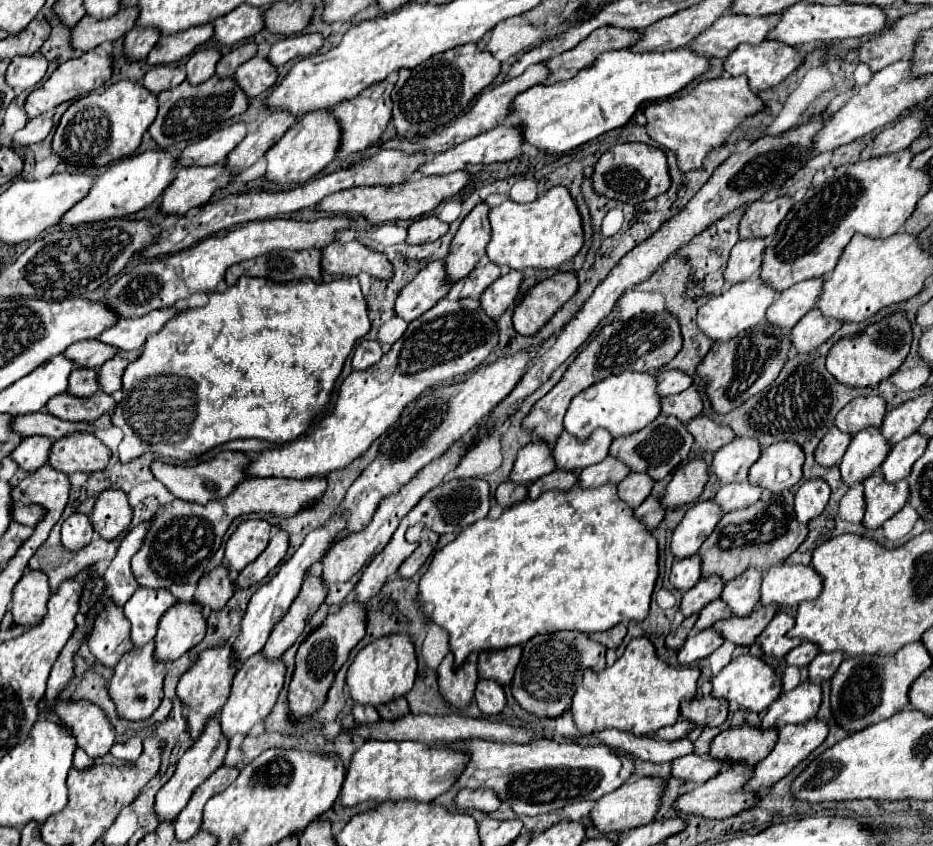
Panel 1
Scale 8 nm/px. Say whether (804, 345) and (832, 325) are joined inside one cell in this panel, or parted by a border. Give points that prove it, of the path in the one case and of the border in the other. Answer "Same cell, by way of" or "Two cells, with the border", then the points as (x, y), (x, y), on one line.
Same cell, by way of (819, 335)

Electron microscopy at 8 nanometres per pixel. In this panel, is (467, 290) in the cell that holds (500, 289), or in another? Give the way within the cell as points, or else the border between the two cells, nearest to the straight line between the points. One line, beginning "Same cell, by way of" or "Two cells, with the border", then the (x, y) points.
Two cells, with the border (478, 298), (488, 287), (490, 287), (492, 283), (494, 283), (496, 279), (498, 279), (498, 277), (501, 277), (501, 275)

